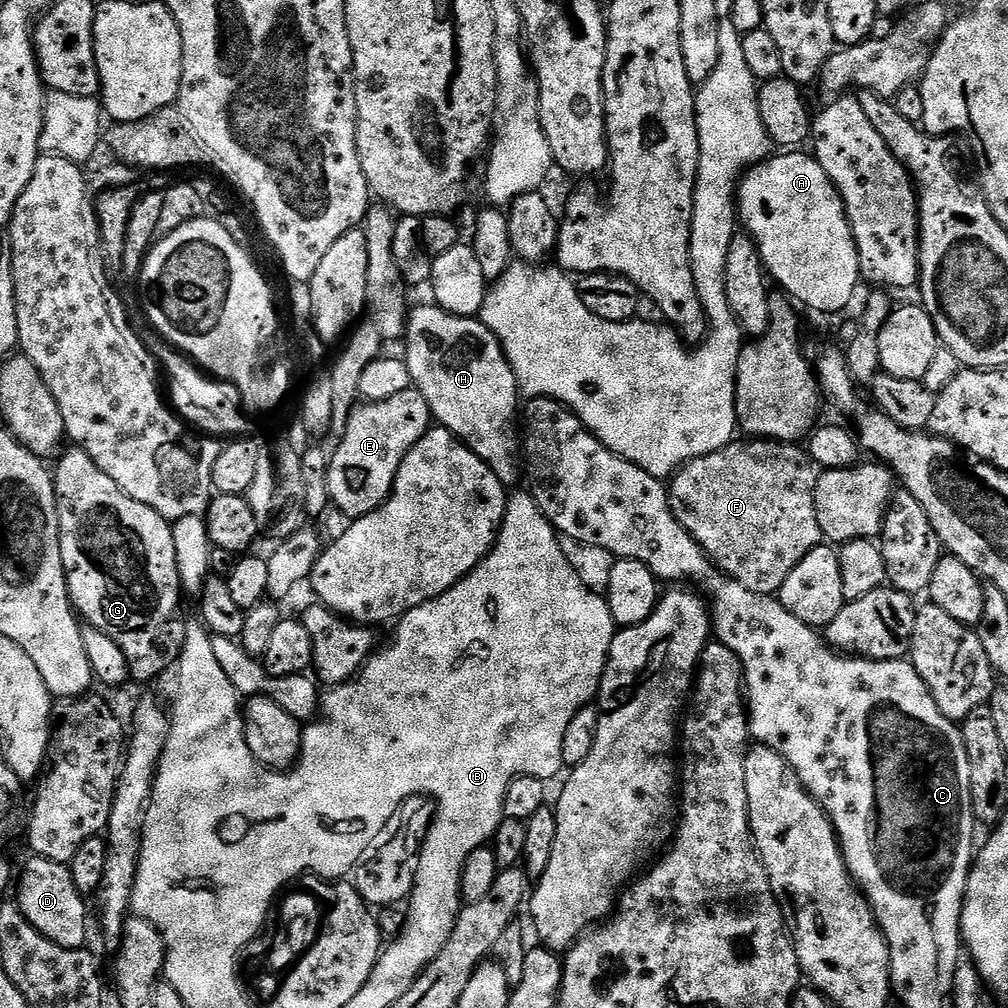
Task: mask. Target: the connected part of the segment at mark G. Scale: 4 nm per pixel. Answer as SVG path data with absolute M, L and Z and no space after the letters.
M75 446L69 449L55 461L56 468L54 464L60 549L62 566L68 573L68 597L77 617L84 624L102 630L102 634L118 642L118 650L126 654L128 675L133 681L154 680L175 665L184 645L186 616L180 613L182 591L175 558L173 525L150 506L134 502L134 498L126 495L118 482L110 478L110 474L102 474L102 470L98 470L96 463L82 449Z

